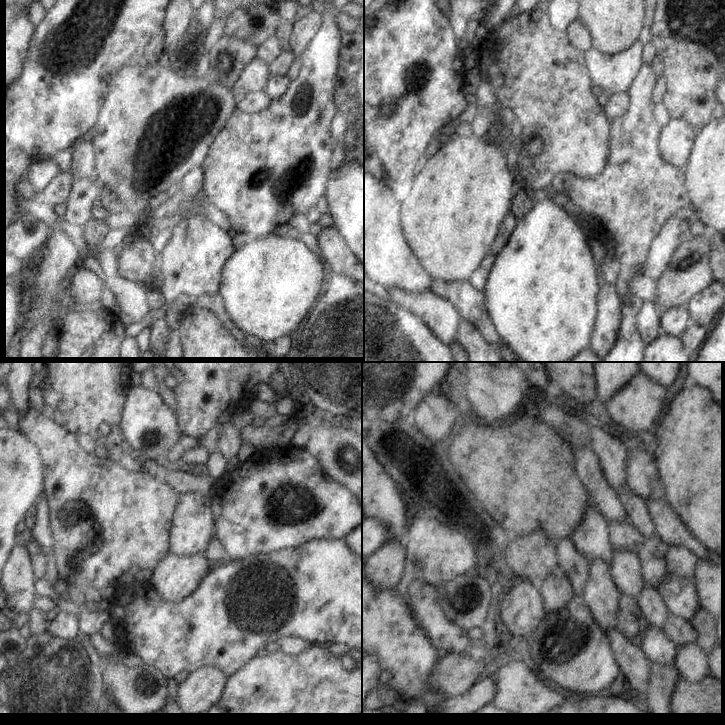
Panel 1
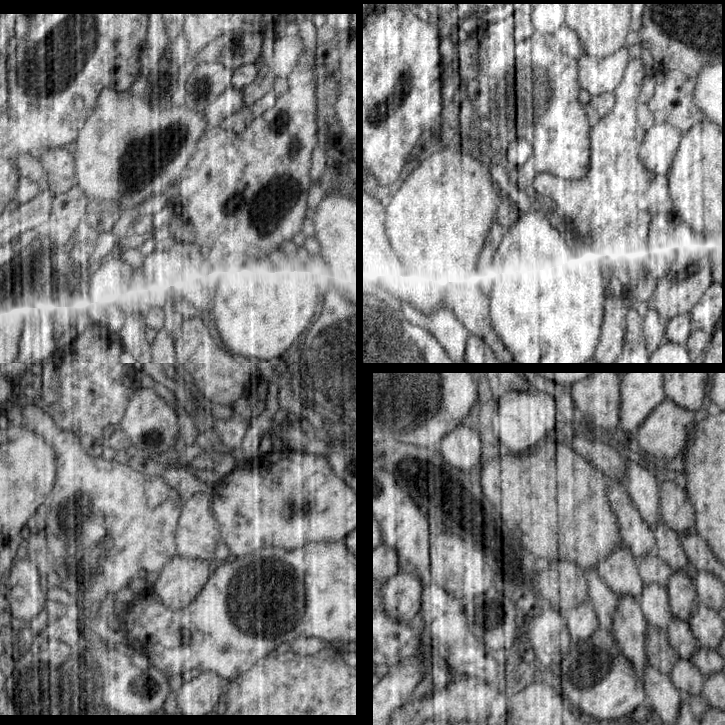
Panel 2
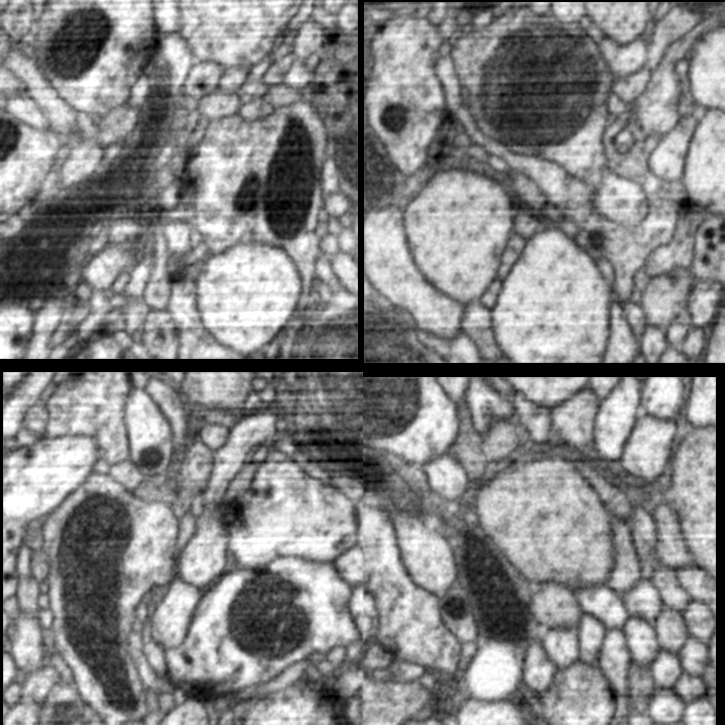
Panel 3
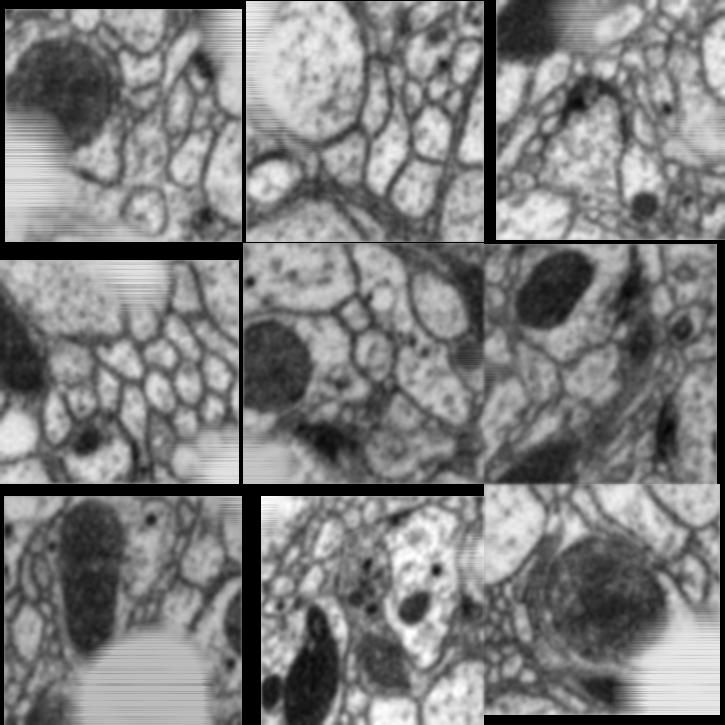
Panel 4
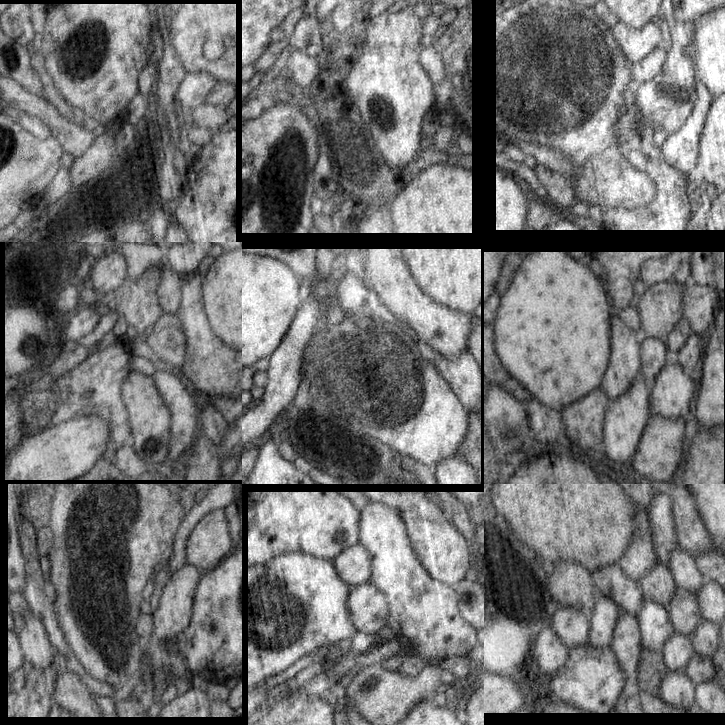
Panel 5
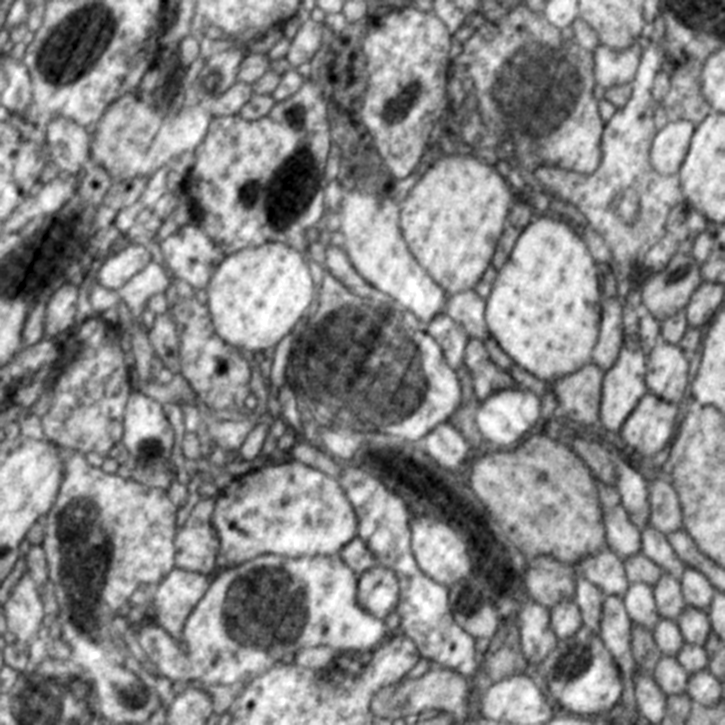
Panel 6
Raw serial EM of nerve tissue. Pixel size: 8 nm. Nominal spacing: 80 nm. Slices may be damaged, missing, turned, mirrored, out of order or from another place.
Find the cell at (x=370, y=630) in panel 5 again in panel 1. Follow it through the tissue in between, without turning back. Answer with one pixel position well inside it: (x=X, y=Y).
(x=383, y=567)

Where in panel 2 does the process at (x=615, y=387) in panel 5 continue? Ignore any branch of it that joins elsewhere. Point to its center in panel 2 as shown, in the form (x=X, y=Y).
(x=610, y=342)

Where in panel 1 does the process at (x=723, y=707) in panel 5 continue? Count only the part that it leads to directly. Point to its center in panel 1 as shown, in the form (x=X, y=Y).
(x=691, y=660)

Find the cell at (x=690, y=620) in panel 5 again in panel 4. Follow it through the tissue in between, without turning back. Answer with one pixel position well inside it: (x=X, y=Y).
(x=186, y=379)

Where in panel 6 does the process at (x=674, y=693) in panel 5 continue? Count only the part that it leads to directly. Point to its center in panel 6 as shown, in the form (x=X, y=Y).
(x=667, y=673)

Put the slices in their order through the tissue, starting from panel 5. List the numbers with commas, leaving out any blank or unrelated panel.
5, 3, 4, 6, 2, 1

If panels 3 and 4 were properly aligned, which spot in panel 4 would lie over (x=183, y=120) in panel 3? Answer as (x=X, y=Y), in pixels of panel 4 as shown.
(x=662, y=367)

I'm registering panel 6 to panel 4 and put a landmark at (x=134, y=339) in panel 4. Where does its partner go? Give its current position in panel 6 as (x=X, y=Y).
(x=621, y=563)

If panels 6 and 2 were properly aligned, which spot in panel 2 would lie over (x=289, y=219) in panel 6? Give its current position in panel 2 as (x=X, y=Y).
(x=273, y=233)

